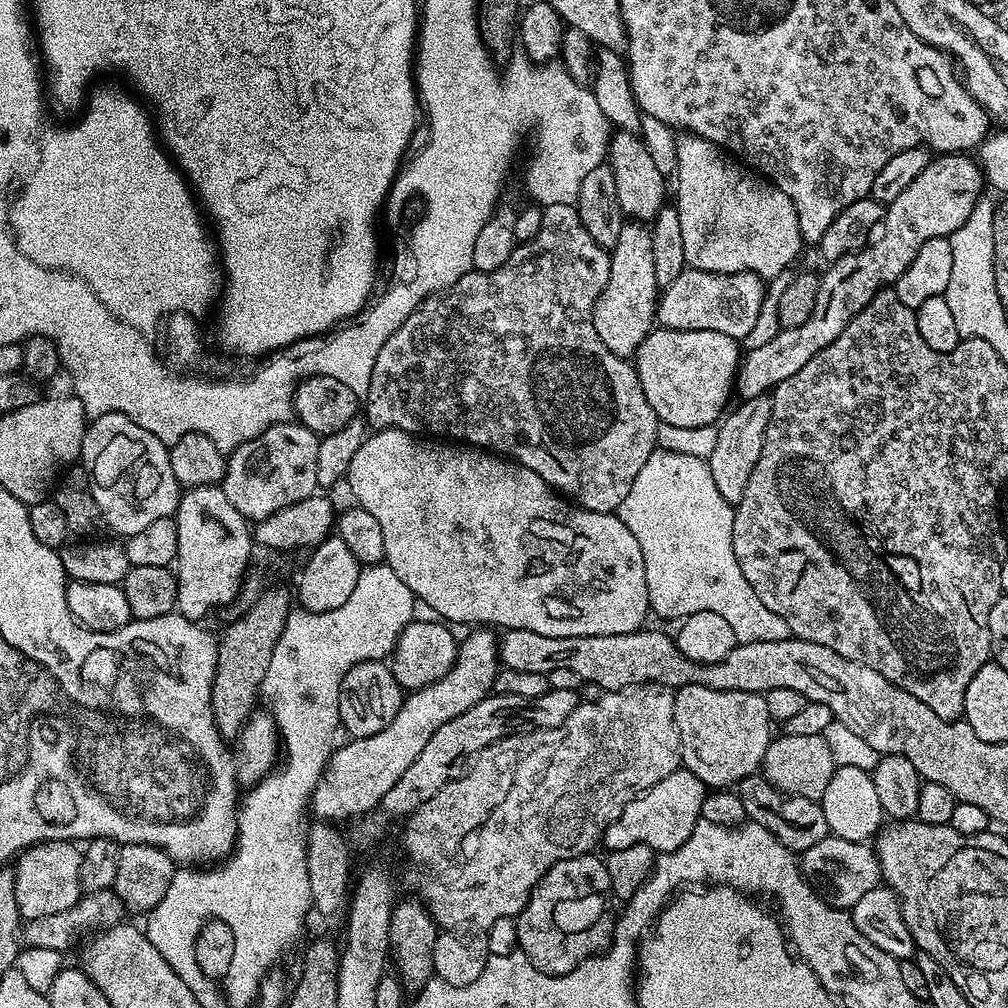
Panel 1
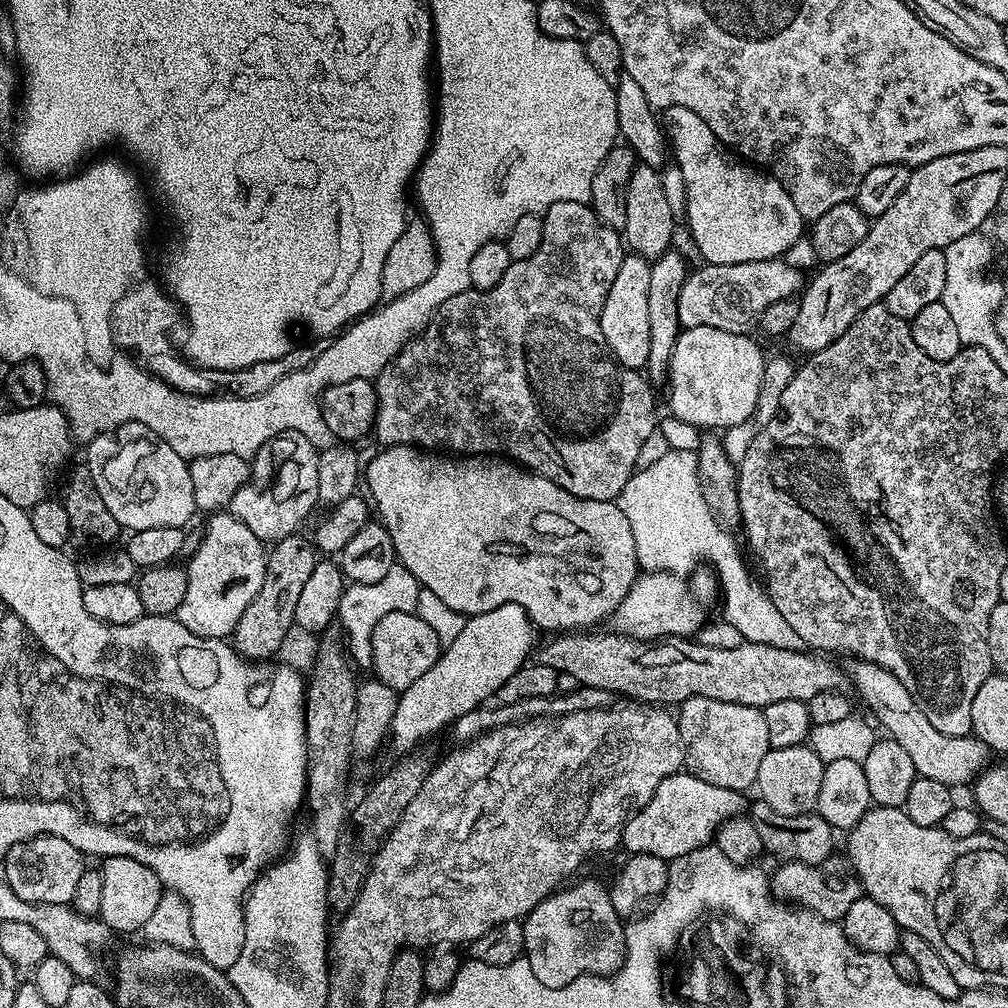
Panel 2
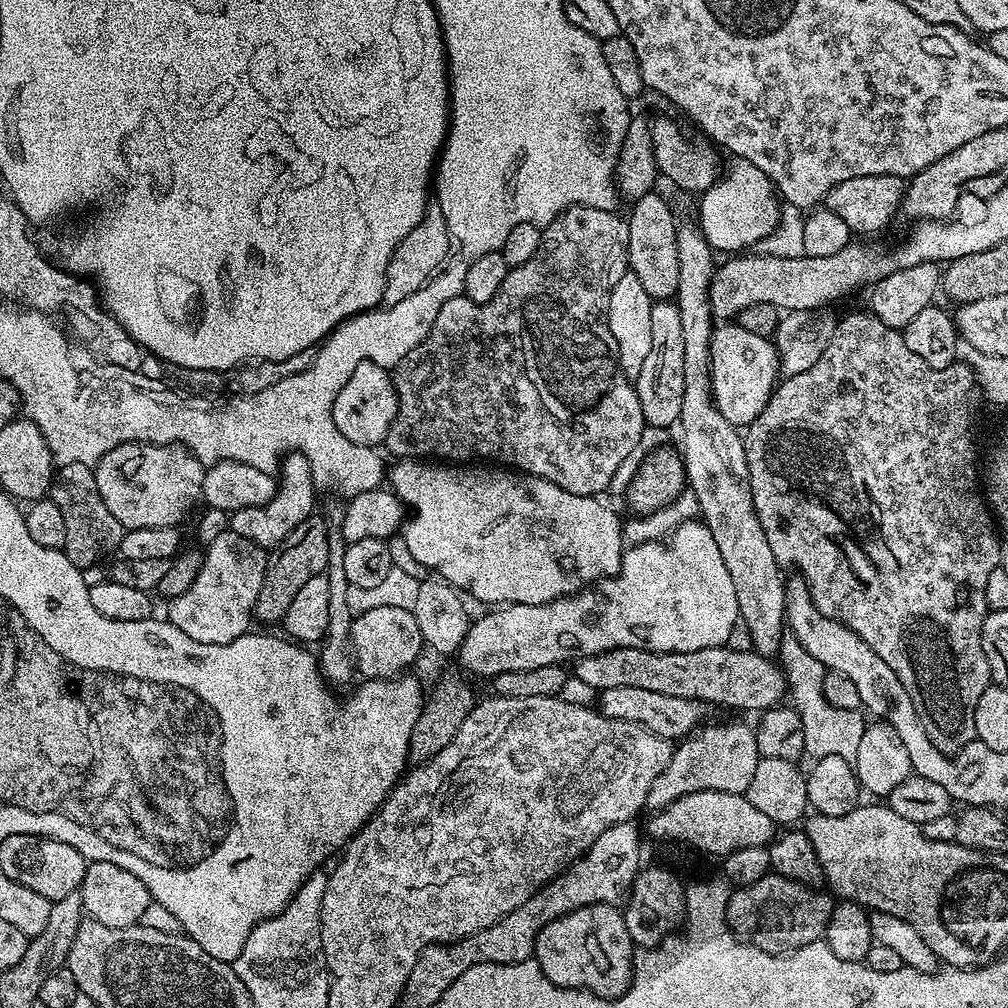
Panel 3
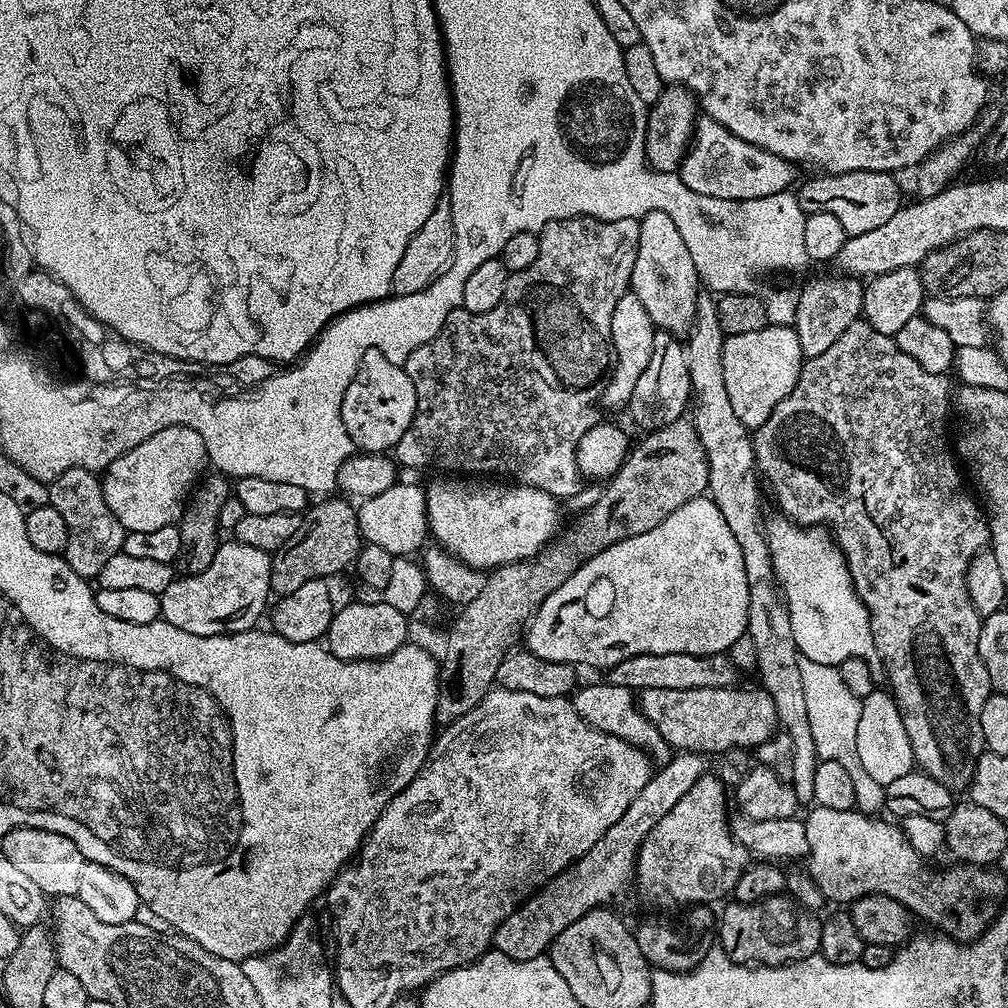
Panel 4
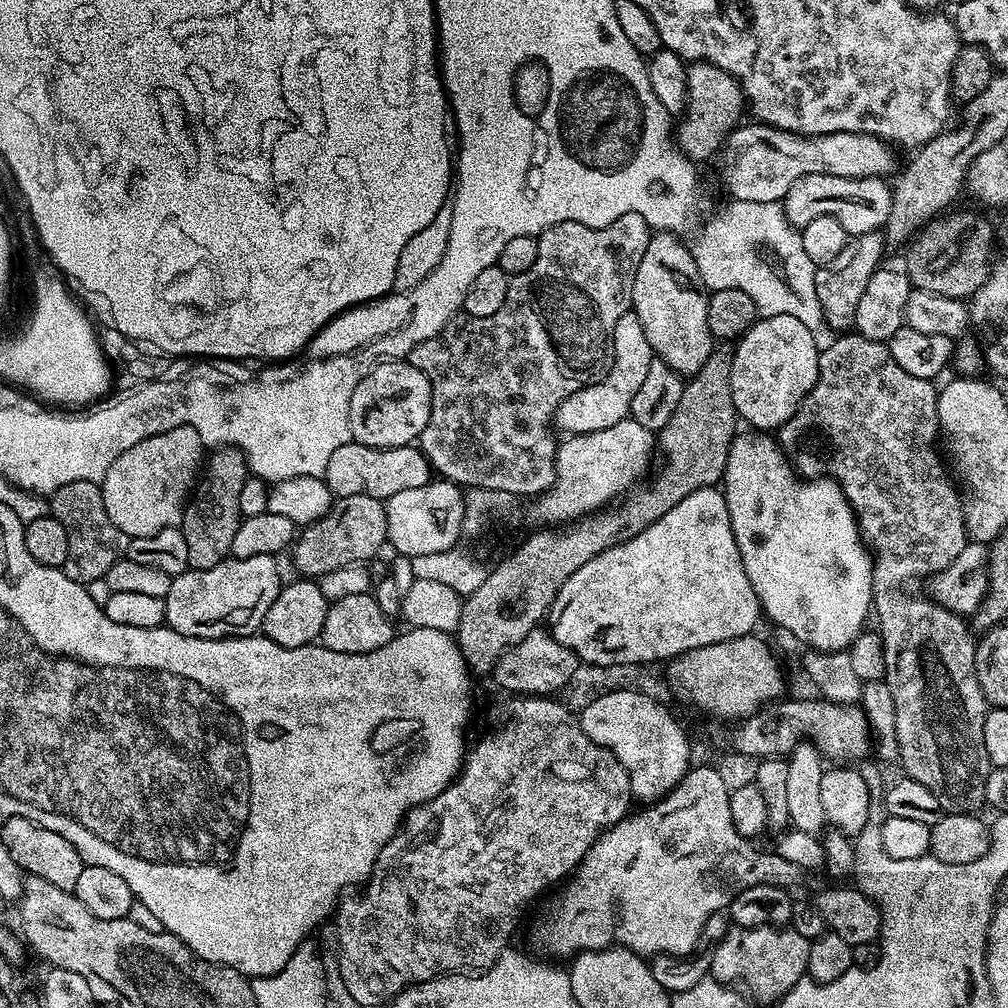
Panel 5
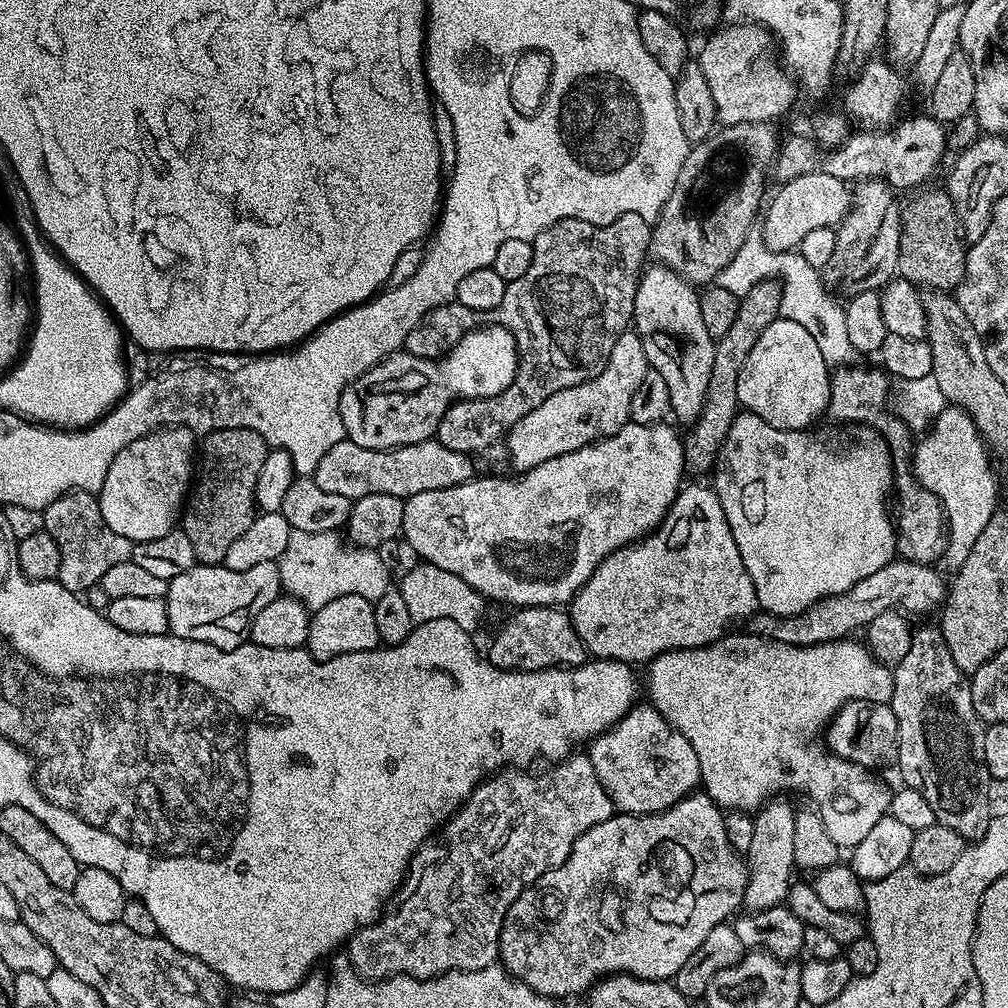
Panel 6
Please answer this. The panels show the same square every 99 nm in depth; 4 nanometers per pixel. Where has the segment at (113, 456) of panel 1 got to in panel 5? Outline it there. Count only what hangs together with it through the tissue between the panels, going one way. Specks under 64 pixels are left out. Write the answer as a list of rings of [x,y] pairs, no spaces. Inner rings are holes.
[[[185,424],[130,446],[130,450],[108,467],[102,481],[104,505],[106,514],[110,514],[110,522],[129,538],[179,528],[184,520],[184,506],[197,483],[205,456],[206,445],[198,430]]]

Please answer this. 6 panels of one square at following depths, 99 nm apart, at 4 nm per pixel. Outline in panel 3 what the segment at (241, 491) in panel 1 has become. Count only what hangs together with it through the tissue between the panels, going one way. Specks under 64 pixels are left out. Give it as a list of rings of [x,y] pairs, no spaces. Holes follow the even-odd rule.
[[[290,452],[283,457],[282,463],[278,469],[278,483],[274,498],[257,508],[243,508],[237,512],[231,513],[230,531],[254,542],[259,548],[271,550],[277,548],[306,517],[313,515],[316,504],[317,489],[312,482],[312,471],[310,462],[301,452]]]

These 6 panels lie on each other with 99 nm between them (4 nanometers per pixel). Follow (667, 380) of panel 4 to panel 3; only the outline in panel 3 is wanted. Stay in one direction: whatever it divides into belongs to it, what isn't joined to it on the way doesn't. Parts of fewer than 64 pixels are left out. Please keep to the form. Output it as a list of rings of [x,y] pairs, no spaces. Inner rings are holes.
[[[672,300],[653,303],[650,310],[650,354],[634,378],[645,425],[671,429],[680,419],[682,394],[686,390],[685,347],[679,306]]]

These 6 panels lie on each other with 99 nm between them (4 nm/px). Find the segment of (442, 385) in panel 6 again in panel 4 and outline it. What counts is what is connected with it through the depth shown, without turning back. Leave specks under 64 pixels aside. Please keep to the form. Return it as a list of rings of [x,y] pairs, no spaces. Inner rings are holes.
[[[377,348],[366,350],[360,359],[356,377],[342,398],[340,411],[342,426],[346,426],[346,434],[350,434],[353,445],[360,452],[384,454],[395,449],[402,434],[406,434],[415,413],[414,382],[410,382],[403,367],[390,362]]]

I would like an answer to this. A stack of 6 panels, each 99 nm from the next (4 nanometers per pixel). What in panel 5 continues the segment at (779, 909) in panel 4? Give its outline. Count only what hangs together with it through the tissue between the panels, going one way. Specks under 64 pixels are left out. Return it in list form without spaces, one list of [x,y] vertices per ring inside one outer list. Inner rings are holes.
[[[763,924],[757,928],[732,926],[729,927],[727,936],[711,949],[710,976],[721,984],[752,988],[753,997],[761,996],[764,1000],[776,1002],[799,980],[805,979],[811,945],[811,940],[807,940],[790,926],[771,924]]]

